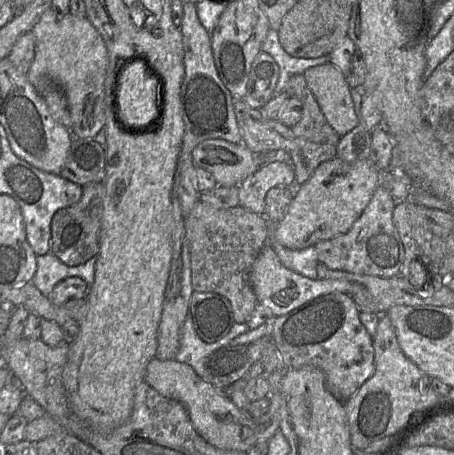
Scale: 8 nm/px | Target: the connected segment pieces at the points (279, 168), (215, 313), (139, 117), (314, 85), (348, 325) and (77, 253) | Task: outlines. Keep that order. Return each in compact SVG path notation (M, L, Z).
M283 162L263 163L255 173L239 185L239 206L262 215L267 192L273 187L287 187L294 180L293 165Z
M194 291L189 301L188 315L198 336L207 343L223 338L234 324L229 300L214 292Z
M144 60L128 64L118 83L121 118L132 126L145 126L159 115L160 85Z
M335 65L314 66L303 75L327 122L340 137L359 124L346 77Z
M332 292L329 294L321 295L304 305L300 306L299 308L283 315L280 317L273 318L272 322L272 338L276 347L278 348L282 361L287 367L287 369L300 369L305 366L312 366L320 369L324 375L326 380L326 386L328 390L341 402L348 401L356 392L357 390L367 381L375 371L375 350L373 345L373 337L367 332L366 328L360 321L360 309L358 308L357 304L353 300L351 296L348 294L340 293L340 292Z
M90 182L83 186L80 200L58 210L51 221L50 252L68 266L78 266L97 257L103 210L103 183Z

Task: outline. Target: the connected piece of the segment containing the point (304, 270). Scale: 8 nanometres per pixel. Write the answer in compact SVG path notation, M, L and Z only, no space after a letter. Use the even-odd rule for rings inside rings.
M262 216L266 222L267 238L275 250L281 263L288 269L293 270L307 278L317 279L317 251L314 246L300 250L291 250L282 246L274 238L277 223L271 223L267 217Z

